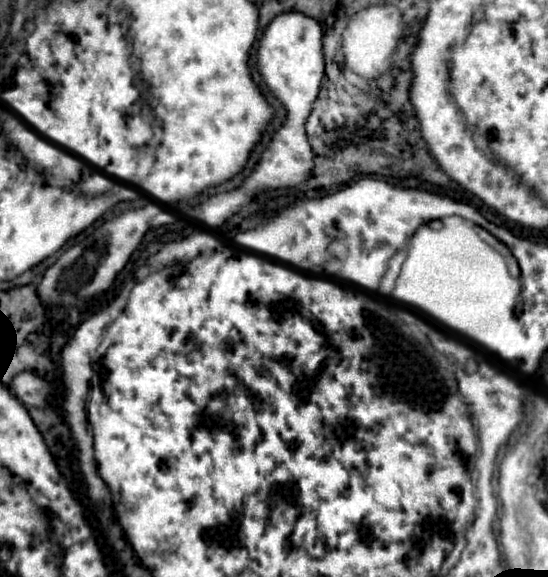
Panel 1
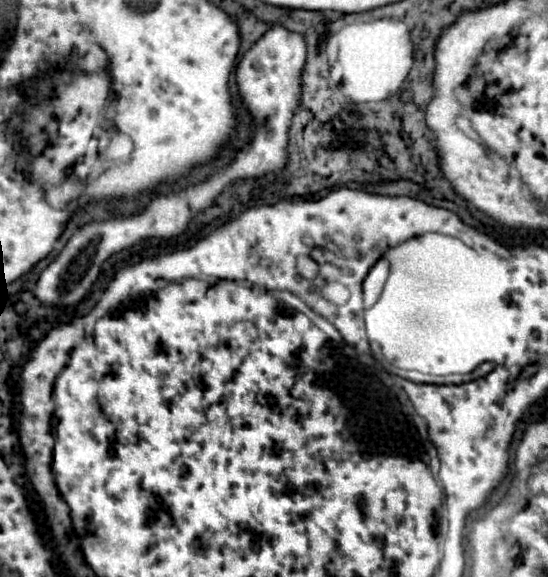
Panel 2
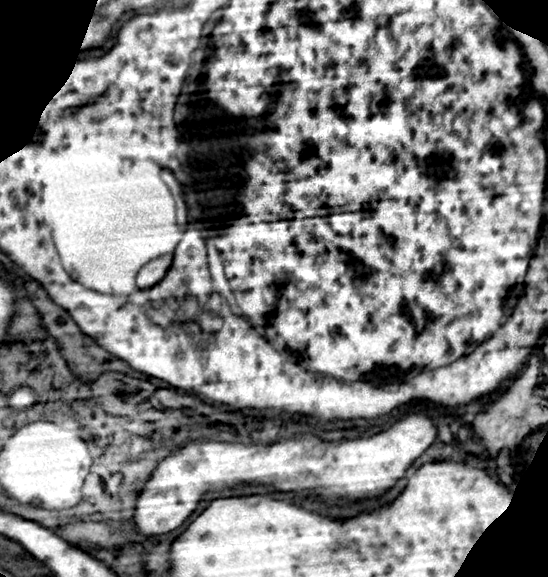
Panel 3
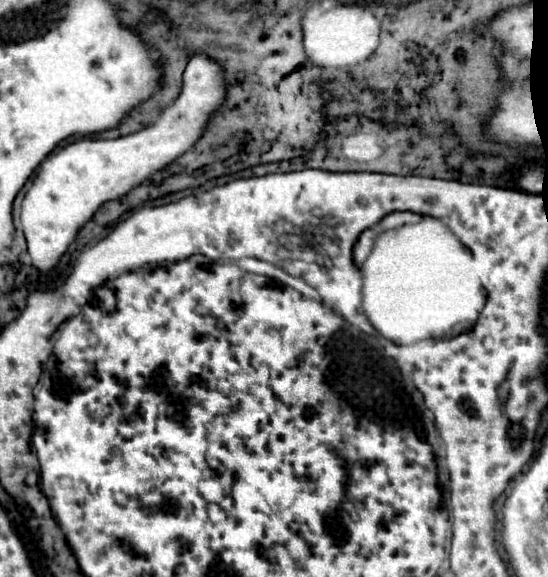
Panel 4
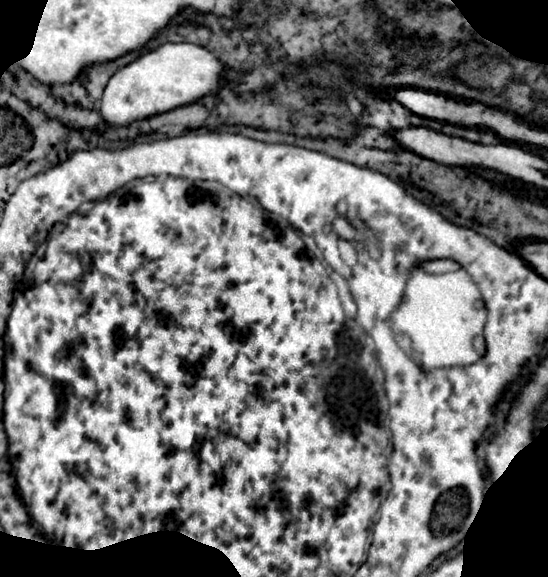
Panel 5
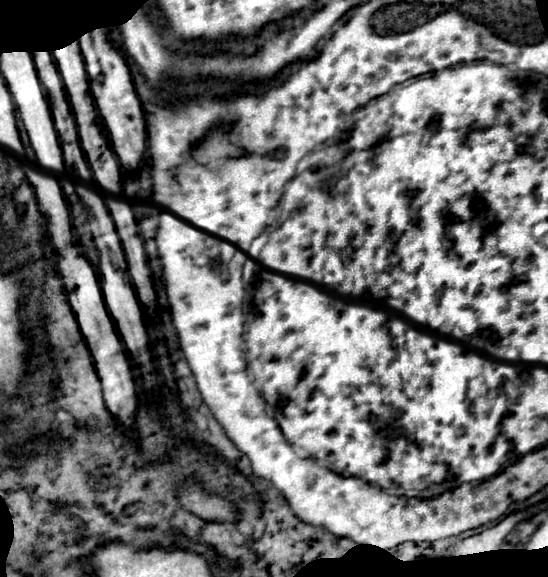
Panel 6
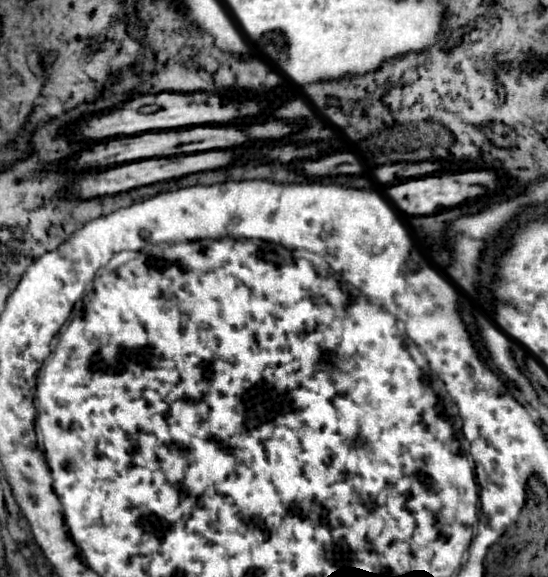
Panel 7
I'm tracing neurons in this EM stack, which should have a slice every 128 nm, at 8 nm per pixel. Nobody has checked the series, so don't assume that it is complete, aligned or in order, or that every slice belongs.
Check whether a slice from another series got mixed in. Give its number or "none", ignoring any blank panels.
none

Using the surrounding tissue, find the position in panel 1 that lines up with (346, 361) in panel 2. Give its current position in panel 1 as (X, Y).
(381, 317)

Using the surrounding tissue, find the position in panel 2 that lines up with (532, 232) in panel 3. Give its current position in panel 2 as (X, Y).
(65, 503)

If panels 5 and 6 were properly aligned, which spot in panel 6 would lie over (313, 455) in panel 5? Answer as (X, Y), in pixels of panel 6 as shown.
(411, 171)

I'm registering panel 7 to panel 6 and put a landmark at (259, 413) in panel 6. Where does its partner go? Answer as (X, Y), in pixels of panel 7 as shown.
(152, 237)

